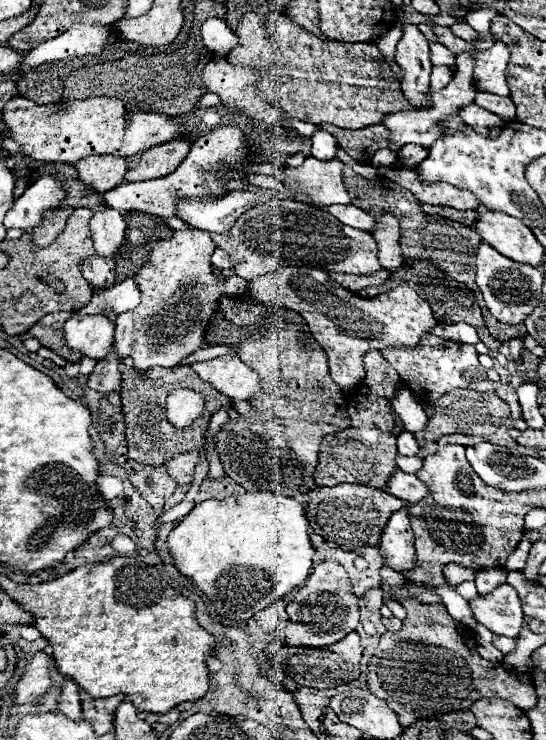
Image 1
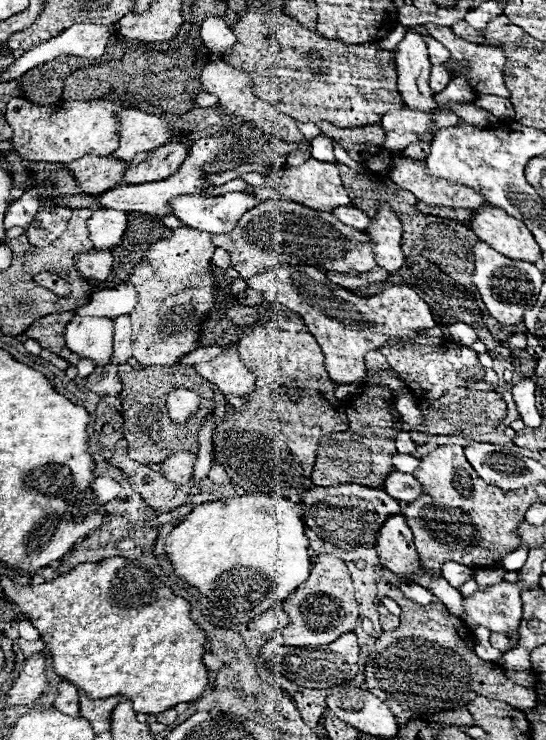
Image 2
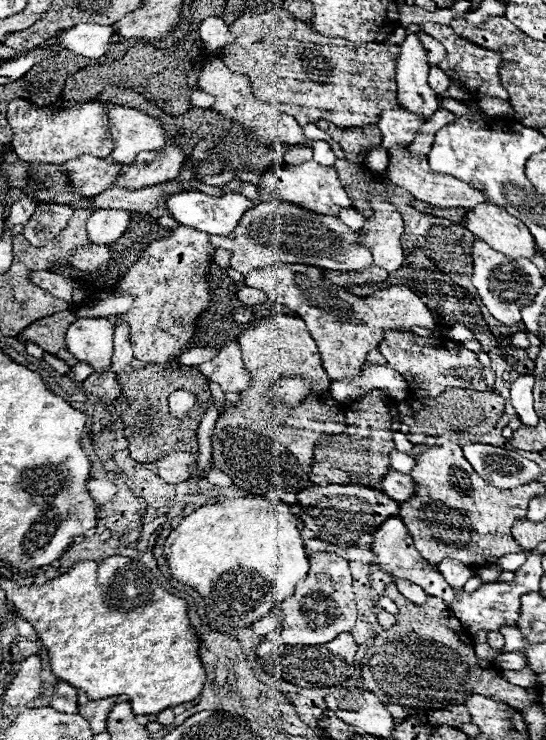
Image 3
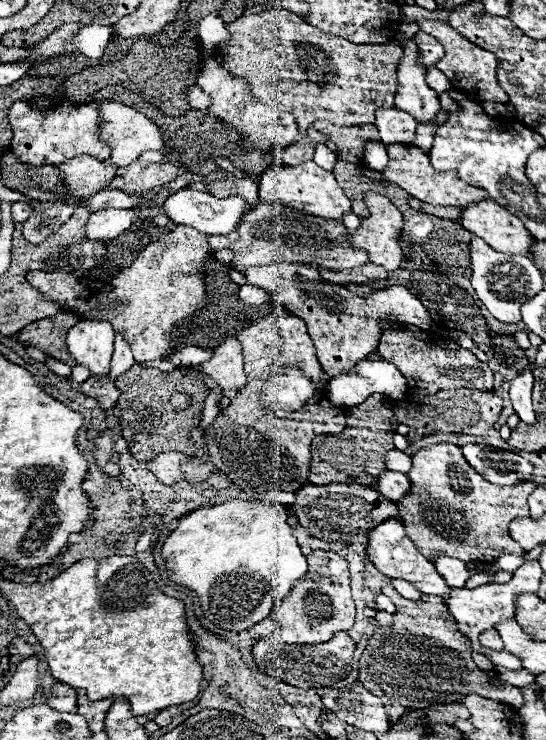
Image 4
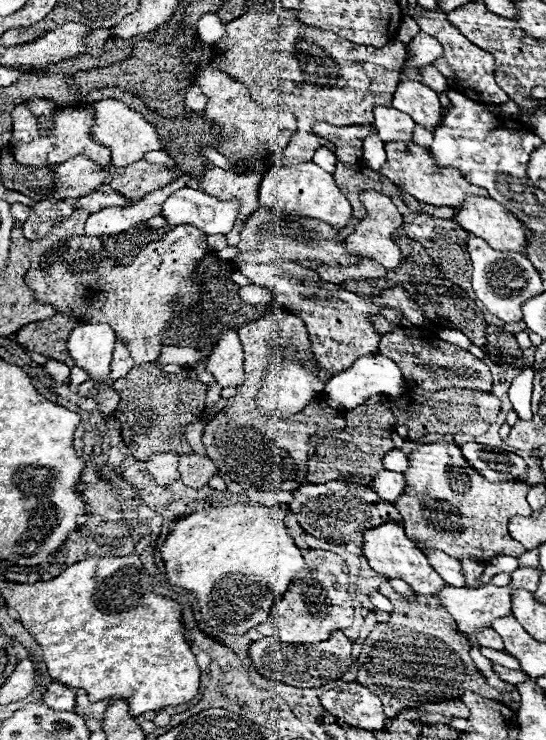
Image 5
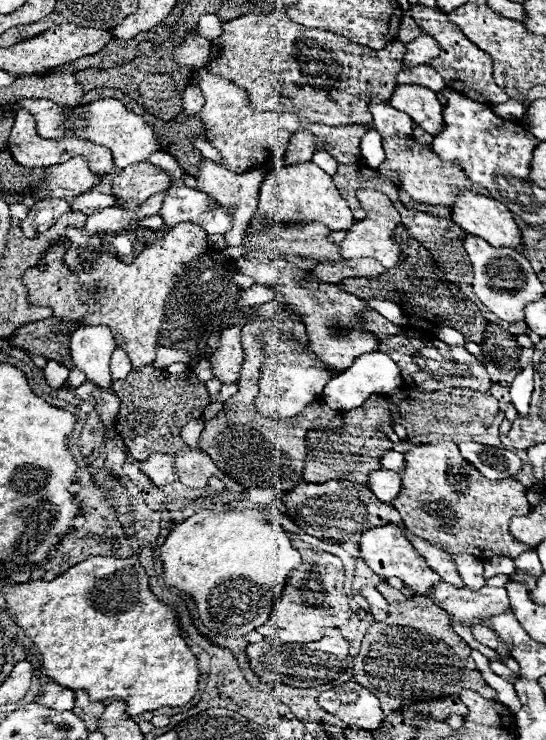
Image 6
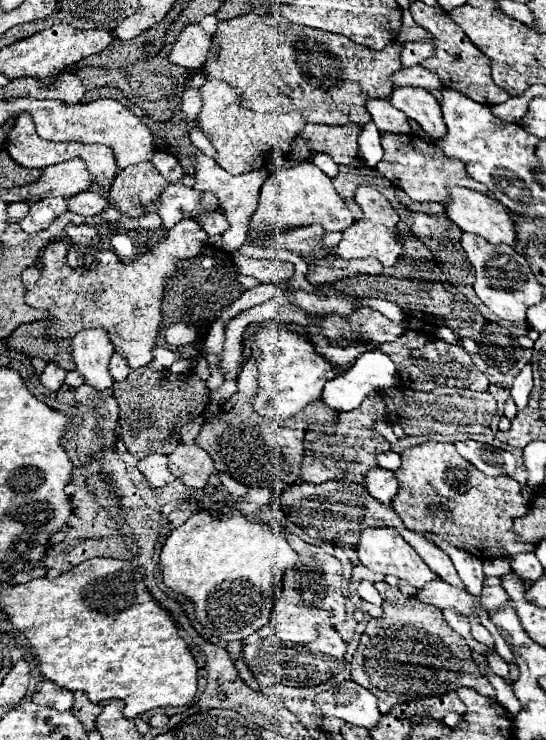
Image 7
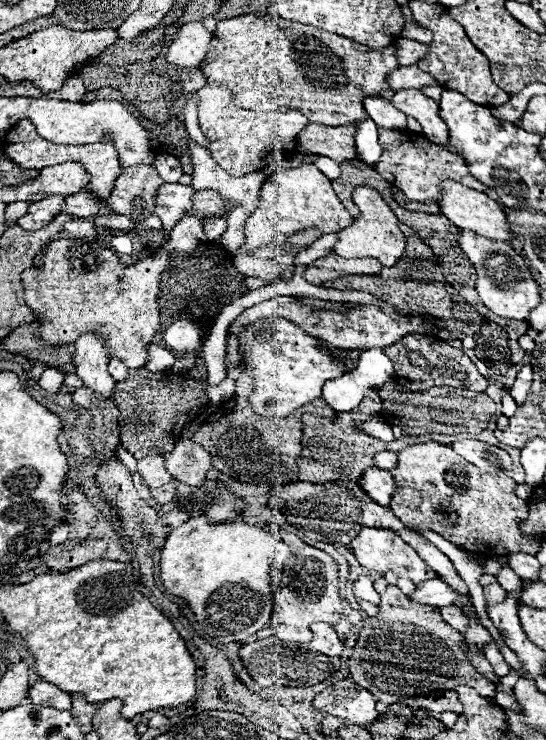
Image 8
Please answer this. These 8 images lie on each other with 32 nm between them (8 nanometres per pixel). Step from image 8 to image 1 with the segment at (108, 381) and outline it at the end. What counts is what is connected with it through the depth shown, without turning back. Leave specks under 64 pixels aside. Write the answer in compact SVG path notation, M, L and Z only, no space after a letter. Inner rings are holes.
M74 312L64 324L64 336L68 340L68 348L100 362L112 350L114 322L106 316L82 316Z

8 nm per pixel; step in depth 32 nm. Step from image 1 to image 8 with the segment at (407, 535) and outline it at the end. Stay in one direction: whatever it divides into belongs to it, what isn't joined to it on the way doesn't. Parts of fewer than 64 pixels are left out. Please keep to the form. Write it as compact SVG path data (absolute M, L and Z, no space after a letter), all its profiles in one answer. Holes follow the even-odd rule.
M362 528L360 534L350 542L350 550L356 556L356 560L374 572L386 574L386 572L394 572L398 576L406 576L410 578L414 584L420 584L424 580L432 580L436 578L436 572L432 572L432 568L428 568L428 564L424 564L424 560L416 554L416 550L412 550L408 544L402 542L402 538L398 534L394 534L392 530L382 530L382 528Z

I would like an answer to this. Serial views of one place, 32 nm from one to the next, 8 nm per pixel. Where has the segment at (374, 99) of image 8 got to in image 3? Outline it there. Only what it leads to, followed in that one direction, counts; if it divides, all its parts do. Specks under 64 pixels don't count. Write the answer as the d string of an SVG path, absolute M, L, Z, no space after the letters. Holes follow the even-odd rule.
M402 108L382 112L376 122L376 126L382 132L382 146L384 148L394 148L394 146L406 148L408 144L414 142L416 132L424 122L426 120L422 120L420 116L408 110L402 110Z

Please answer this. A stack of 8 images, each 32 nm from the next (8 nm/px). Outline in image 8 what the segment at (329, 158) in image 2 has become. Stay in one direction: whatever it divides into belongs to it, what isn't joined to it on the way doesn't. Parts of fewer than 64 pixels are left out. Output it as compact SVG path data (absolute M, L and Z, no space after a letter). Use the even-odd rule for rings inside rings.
M318 156L318 160L314 162L318 168L320 168L320 172L324 172L324 176L328 176L330 180L336 180L338 176L340 176L340 168L338 168L338 164L334 162L334 160L330 160L330 158L326 158L326 156Z

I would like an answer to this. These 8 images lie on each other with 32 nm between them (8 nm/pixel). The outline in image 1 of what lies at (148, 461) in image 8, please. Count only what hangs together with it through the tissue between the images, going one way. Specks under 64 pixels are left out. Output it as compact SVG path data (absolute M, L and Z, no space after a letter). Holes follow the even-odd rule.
M184 452L172 456L164 466L160 466L160 470L166 472L178 484L190 484L194 478L196 462L198 462L198 452Z

